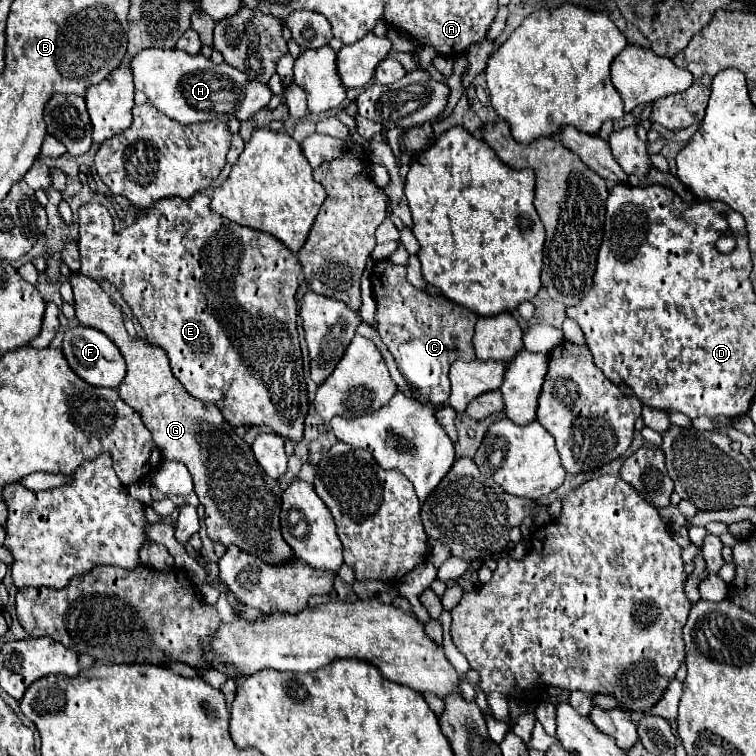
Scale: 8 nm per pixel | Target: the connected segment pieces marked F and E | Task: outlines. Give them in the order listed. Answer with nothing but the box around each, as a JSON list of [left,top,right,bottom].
[[62,325,126,387],[78,193,308,441]]

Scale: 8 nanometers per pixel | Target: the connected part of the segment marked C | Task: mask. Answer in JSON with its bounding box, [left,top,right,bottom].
[372,261,476,405]

